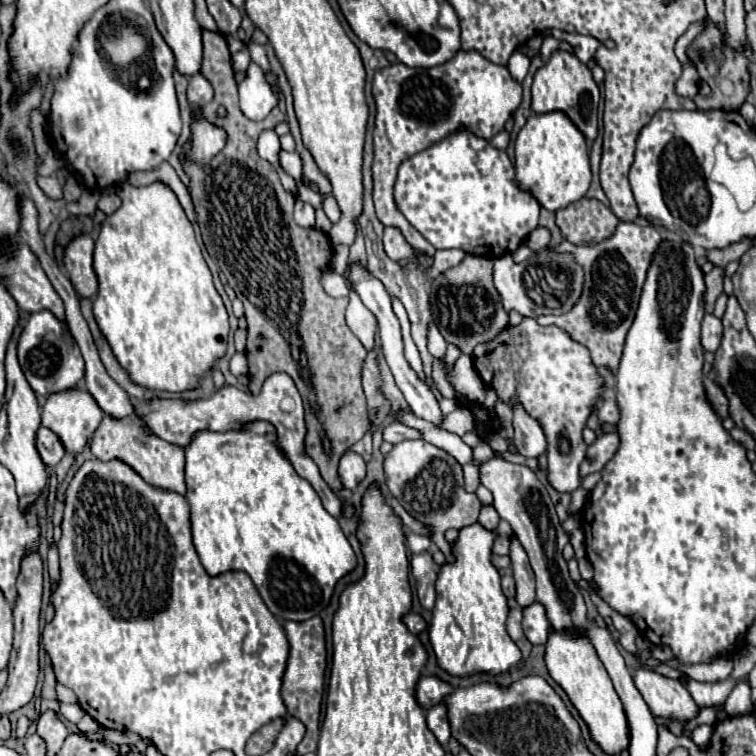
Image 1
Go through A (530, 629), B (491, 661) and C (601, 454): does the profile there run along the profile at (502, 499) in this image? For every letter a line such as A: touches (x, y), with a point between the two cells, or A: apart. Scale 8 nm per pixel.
A: touches (545, 612)
B: touches (508, 524)
C: apart

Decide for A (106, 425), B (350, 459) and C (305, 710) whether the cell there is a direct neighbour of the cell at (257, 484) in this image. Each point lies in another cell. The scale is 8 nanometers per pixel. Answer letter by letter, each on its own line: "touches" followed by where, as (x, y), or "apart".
A: touches (184, 471)
B: apart
C: touches (301, 620)

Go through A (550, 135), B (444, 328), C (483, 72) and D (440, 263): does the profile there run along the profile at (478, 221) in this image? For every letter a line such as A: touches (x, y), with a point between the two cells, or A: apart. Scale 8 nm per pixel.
A: touches (523, 188)
B: touches (480, 255)
C: touches (412, 156)
D: touches (452, 248)

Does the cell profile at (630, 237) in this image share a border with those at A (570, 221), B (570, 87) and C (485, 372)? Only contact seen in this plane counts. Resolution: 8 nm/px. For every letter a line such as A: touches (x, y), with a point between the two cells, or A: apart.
A: touches (593, 244)
B: apart
C: touches (578, 342)

